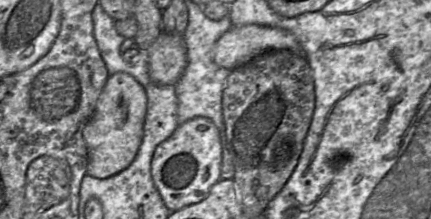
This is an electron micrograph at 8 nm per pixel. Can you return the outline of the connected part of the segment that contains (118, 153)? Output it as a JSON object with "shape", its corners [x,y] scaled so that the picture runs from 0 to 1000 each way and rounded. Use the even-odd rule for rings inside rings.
{"shape":[[[288,329],[251,352],[218,511],[193,589],[193,630],[204,676],[204,799],[251,813],[309,740],[329,648],[339,507],[339,416],[316,361]]]}

